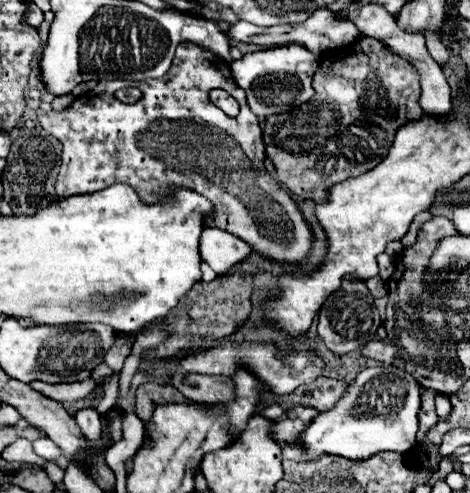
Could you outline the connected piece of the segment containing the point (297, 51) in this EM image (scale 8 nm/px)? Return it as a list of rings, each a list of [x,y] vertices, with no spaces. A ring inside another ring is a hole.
[[[286,44],[270,50],[258,50],[250,52],[242,58],[244,62],[236,64],[232,62],[232,76],[240,88],[244,88],[248,96],[250,108],[256,112],[256,116],[266,118],[268,114],[286,112],[292,106],[304,104],[314,96],[312,76],[320,64],[320,58],[308,52],[300,44]],[[262,100],[262,102],[260,102]]]

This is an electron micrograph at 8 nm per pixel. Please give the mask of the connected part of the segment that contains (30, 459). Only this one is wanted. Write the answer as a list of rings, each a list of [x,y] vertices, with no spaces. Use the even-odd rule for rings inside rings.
[[[19,438],[8,450],[4,450],[2,458],[6,462],[28,462],[28,464],[36,464],[40,468],[44,469],[46,461],[44,458],[40,458],[38,454],[35,454],[32,447],[32,442],[29,440],[22,440]]]

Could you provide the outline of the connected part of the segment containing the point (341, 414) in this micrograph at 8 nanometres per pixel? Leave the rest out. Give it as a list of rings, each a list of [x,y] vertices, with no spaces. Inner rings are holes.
[[[394,366],[366,368],[348,386],[348,394],[344,394],[332,410],[320,412],[310,422],[308,430],[304,430],[302,436],[298,436],[298,446],[306,452],[302,460],[318,460],[324,454],[342,456],[346,460],[368,460],[370,456],[386,450],[404,454],[416,444],[418,410],[420,386],[408,372]],[[358,408],[398,408],[398,414],[360,414]]]

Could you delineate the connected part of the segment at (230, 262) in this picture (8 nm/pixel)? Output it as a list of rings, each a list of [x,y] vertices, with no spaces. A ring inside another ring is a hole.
[[[204,228],[200,236],[200,256],[216,274],[226,274],[250,252],[250,244],[220,228]]]

